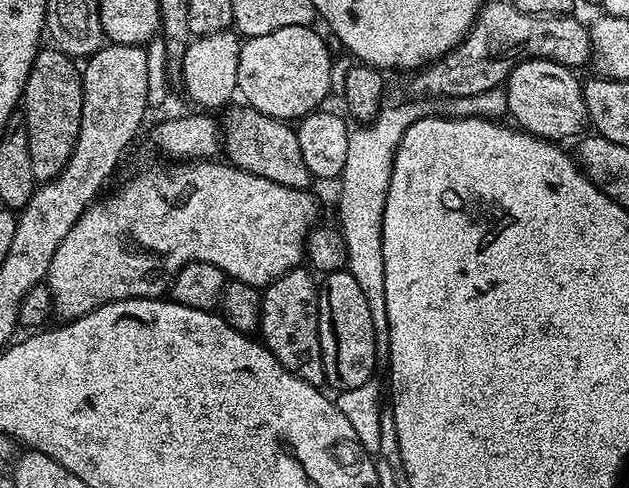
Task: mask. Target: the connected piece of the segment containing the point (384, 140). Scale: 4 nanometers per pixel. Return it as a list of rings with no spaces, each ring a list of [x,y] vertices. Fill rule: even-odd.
[[[501,88],[489,89],[471,97],[447,97],[445,99],[410,99],[403,105],[390,105],[378,110],[374,120],[351,128],[348,135],[348,159],[340,184],[342,198],[338,201],[337,228],[342,234],[342,247],[346,254],[346,272],[356,279],[364,299],[368,299],[368,311],[372,311],[372,327],[379,355],[390,352],[390,328],[384,303],[384,251],[382,250],[382,224],[384,223],[384,203],[388,195],[388,183],[394,166],[394,156],[404,131],[421,117],[434,114],[448,117],[489,117],[502,119],[507,116],[506,95]],[[358,128],[358,129],[357,129]]]

